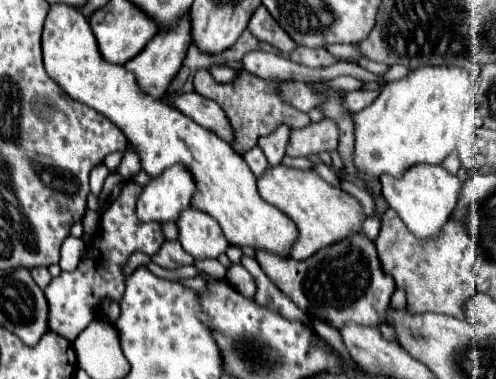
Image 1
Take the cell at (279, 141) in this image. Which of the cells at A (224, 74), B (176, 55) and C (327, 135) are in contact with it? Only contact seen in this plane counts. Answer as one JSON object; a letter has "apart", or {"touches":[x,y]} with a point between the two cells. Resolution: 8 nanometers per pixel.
{"A":"apart","B":"apart","C":{"touches":[288,142]}}

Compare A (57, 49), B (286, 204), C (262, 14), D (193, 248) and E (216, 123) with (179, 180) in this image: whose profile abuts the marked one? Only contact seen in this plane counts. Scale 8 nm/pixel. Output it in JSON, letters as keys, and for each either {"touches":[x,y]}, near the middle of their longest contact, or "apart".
{"A":{"touches":[189,172]},"B":"apart","C":"apart","D":{"touches":[181,212]},"E":"apart"}

